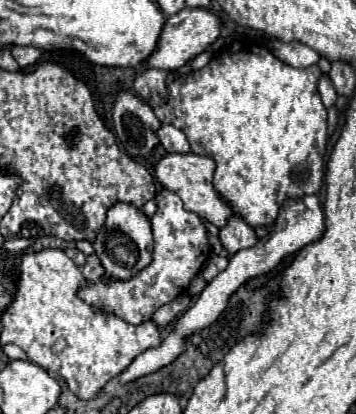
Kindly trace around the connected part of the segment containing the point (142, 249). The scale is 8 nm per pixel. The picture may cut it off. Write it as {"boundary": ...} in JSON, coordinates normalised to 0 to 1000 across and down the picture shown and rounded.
{"boundary":[[[329,488],[301,517],[295,546],[284,565],[272,570],[272,585],[261,589],[267,614],[278,618],[295,657],[323,676],[368,676],[379,662],[390,662],[402,647],[419,643],[430,628],[430,570],[424,570],[424,541],[419,527],[390,512],[385,498]]]}

